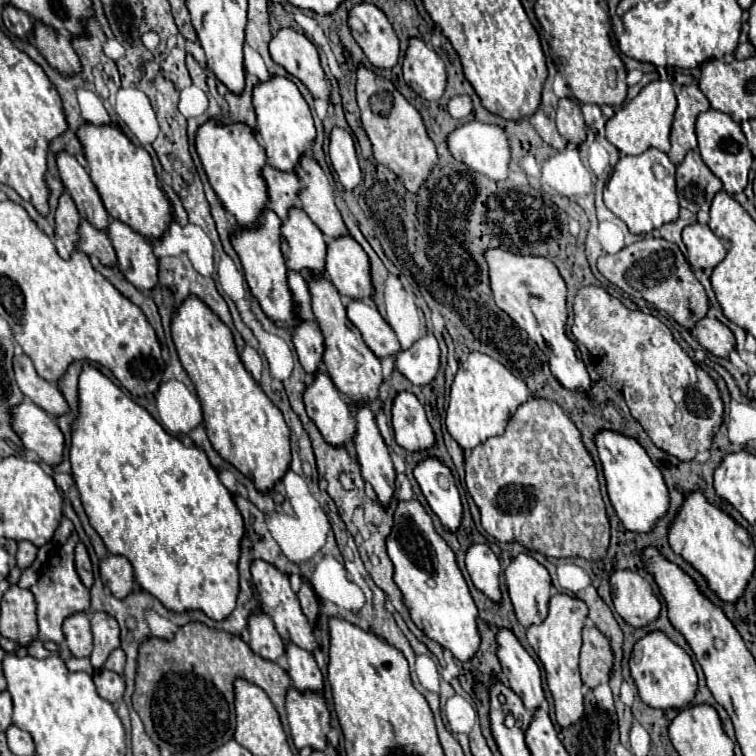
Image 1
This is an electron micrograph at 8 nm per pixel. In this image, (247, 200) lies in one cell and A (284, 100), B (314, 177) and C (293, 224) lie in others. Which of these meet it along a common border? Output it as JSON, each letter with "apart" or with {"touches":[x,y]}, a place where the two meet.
{"A":{"touches":[262,148]},"B":"apart","C":"apart"}

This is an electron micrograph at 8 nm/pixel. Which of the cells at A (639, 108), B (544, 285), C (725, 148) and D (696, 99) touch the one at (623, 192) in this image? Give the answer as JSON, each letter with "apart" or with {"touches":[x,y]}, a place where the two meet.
{"A":{"touches":[644,151]},"B":"apart","C":"apart","D":{"touches":[669,159]}}

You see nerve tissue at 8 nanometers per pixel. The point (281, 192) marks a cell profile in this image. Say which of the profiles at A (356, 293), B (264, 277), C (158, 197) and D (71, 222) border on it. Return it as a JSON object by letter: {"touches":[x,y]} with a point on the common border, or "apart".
{"A":"apart","B":{"touches":[275,213]},"C":"apart","D":"apart"}

